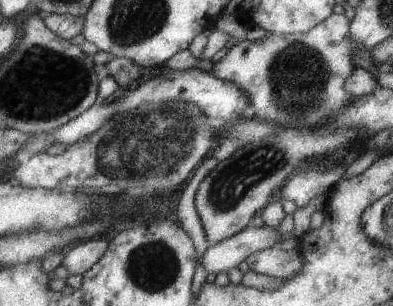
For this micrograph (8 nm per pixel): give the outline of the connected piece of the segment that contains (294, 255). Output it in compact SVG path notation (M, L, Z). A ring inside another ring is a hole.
M279 246L254 252L245 261L256 273L284 280L300 273L302 265L304 265L304 257L302 257L300 249L285 251L281 250Z

